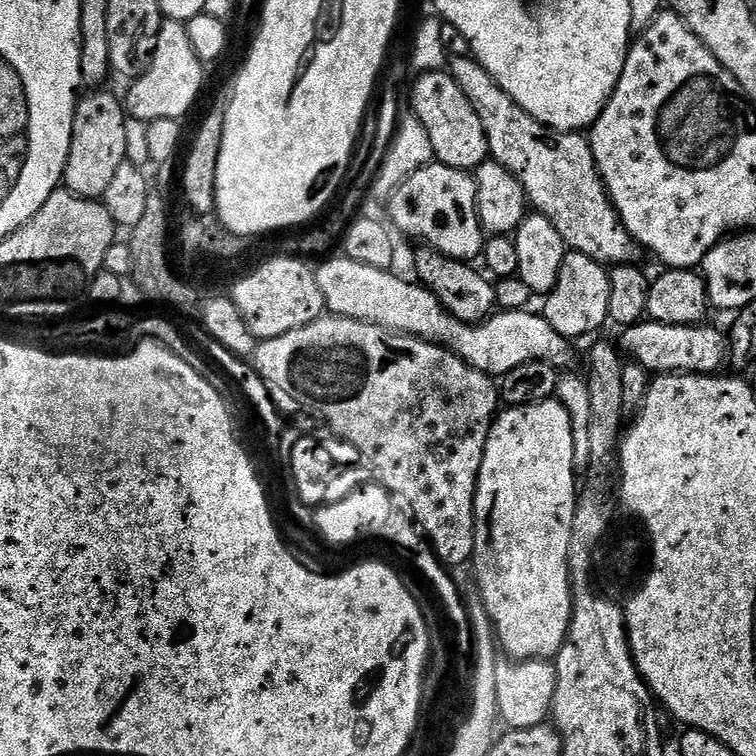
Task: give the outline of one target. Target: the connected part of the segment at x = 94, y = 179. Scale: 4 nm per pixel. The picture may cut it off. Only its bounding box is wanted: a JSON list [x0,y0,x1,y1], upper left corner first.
[62,90,129,198]

